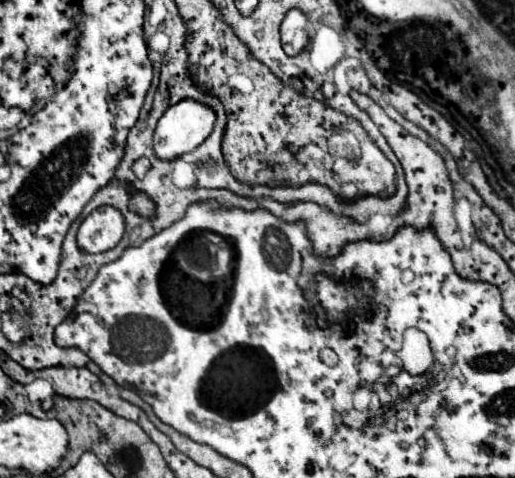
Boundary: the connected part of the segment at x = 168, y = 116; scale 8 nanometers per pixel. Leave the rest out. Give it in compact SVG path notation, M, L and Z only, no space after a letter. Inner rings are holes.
M184 99L176 105L172 105L158 121L156 125L156 131L154 131L154 153L158 159L164 159L164 161L172 161L172 159L178 159L182 157L184 153L196 149L210 133L212 133L212 127L214 127L214 111L202 103L196 103L192 99Z

